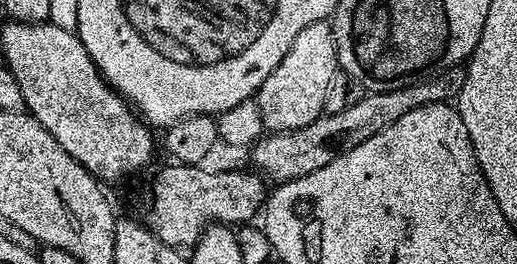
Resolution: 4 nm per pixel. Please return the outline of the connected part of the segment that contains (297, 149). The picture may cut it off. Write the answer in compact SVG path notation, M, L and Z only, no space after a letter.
M461 65L448 67L443 72L433 73L425 78L429 77L430 79L425 79L422 83L410 82L399 89L369 91L359 101L355 101L355 105L343 109L343 113L331 113L330 115L323 113L315 121L311 121L311 125L303 125L303 129L266 134L252 144L254 163L252 166L266 180L272 181L274 184L286 183L303 177L307 173L315 173L315 169L323 169L323 165L335 161L335 157L355 149L355 145L363 145L363 141L375 137L375 133L387 129L387 125L391 125L395 121L399 121L399 117L403 117L403 113L411 113L411 109L419 109L423 105L449 103L456 100L457 95L463 89L465 67Z

